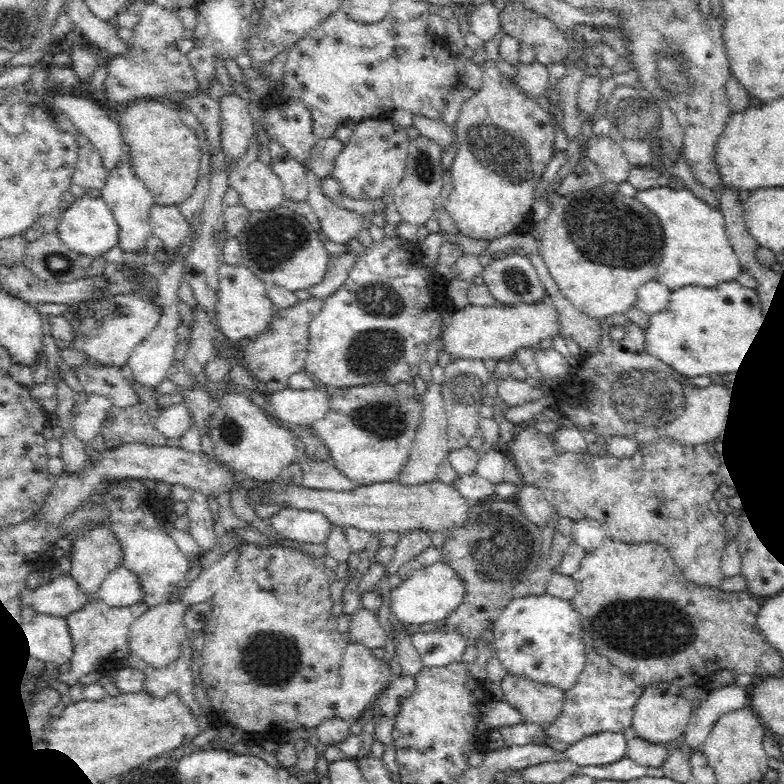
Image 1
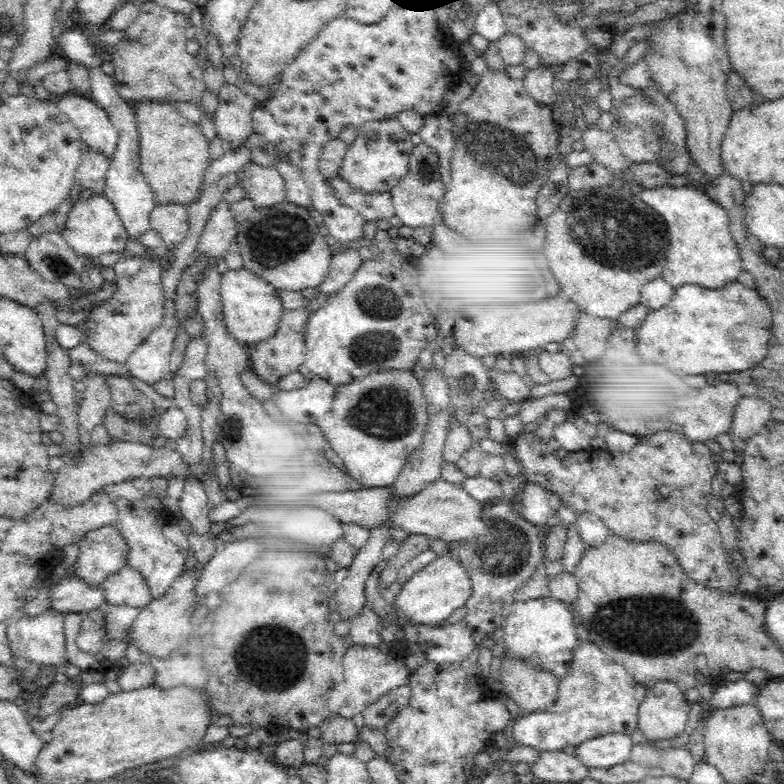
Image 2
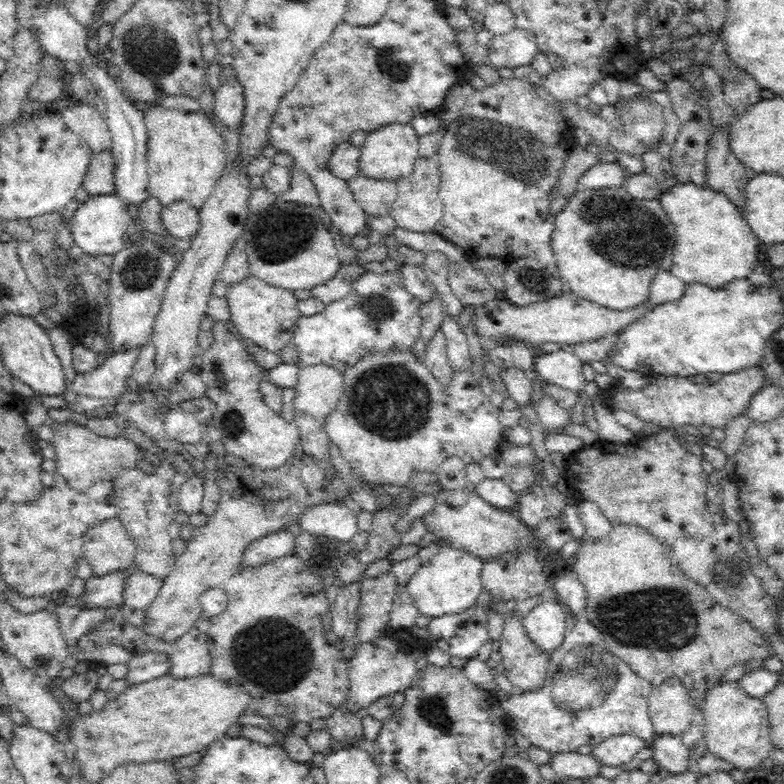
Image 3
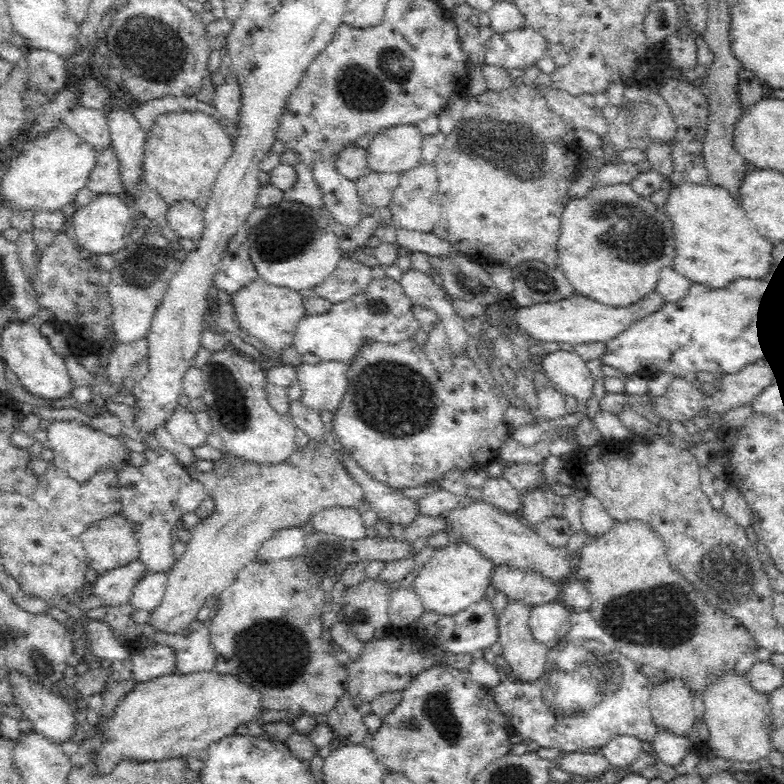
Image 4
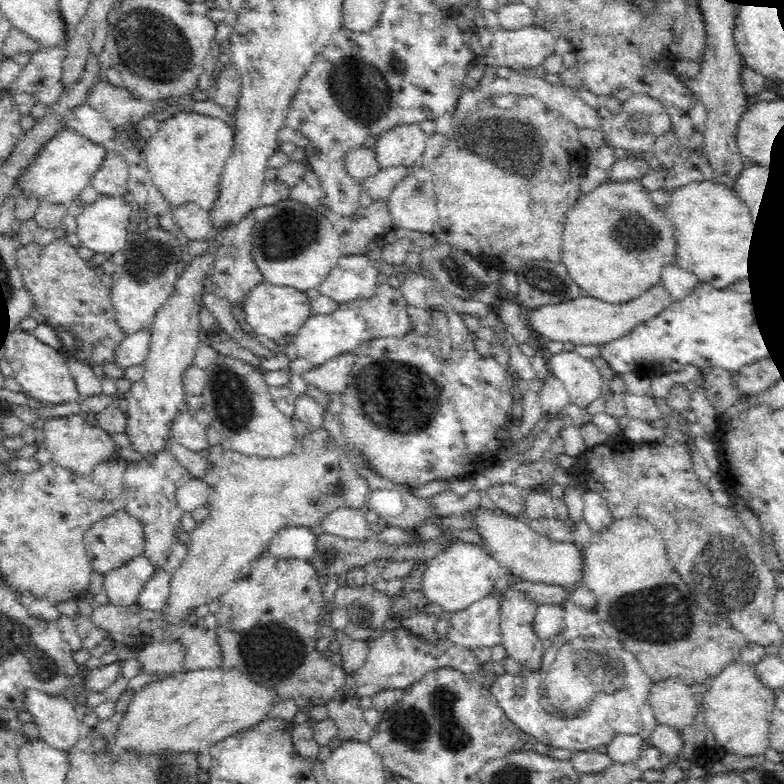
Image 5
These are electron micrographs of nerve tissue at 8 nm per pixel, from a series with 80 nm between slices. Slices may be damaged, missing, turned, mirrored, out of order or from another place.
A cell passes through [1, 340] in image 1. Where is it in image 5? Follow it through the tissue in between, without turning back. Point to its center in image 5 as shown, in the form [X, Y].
[43, 373]

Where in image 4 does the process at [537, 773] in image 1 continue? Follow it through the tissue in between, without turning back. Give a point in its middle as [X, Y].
[587, 765]

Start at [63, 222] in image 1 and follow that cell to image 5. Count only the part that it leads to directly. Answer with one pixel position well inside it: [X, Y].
[103, 228]

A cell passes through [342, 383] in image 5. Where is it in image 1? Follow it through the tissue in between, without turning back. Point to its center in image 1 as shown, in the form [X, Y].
[302, 407]

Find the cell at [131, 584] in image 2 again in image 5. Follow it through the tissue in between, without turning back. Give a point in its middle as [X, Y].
[154, 597]

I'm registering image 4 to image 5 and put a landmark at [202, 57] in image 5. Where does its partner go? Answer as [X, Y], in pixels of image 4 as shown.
[202, 57]

